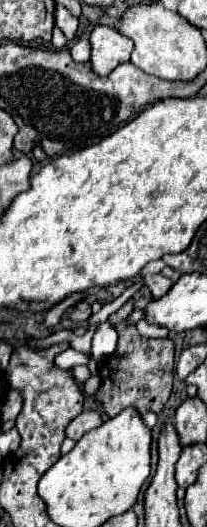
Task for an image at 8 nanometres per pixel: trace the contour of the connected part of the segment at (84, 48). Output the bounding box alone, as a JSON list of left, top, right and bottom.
[70,38,90,62]

